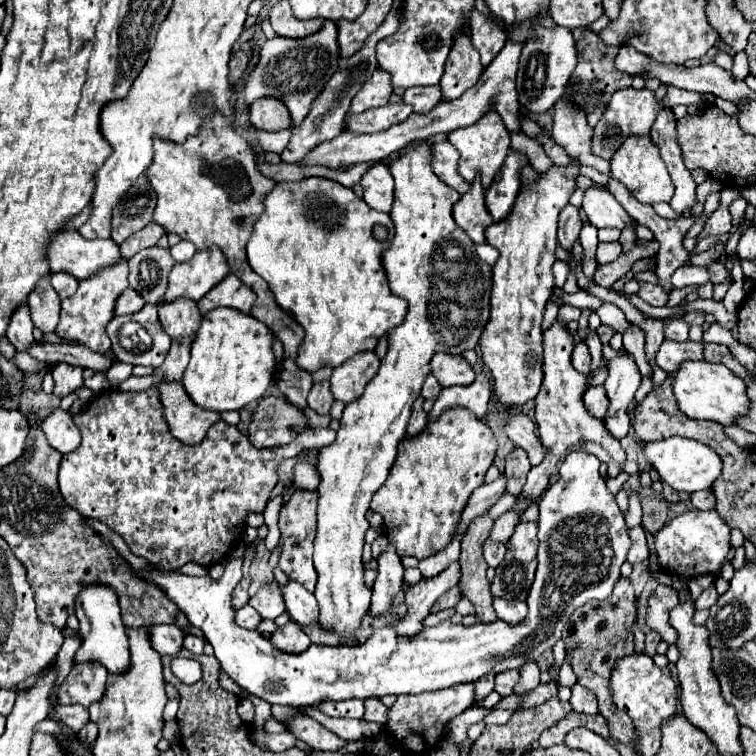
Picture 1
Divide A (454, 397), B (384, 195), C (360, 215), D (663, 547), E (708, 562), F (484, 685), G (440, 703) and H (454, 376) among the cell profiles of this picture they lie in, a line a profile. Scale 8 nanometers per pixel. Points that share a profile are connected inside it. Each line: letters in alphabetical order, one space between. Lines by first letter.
A
B
C
D E
F
G
H

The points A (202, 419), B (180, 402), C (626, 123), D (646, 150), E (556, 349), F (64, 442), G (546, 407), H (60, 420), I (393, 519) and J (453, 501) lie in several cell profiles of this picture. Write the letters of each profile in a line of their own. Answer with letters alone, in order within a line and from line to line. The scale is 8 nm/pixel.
A B
C
D
E G
F H
I J

